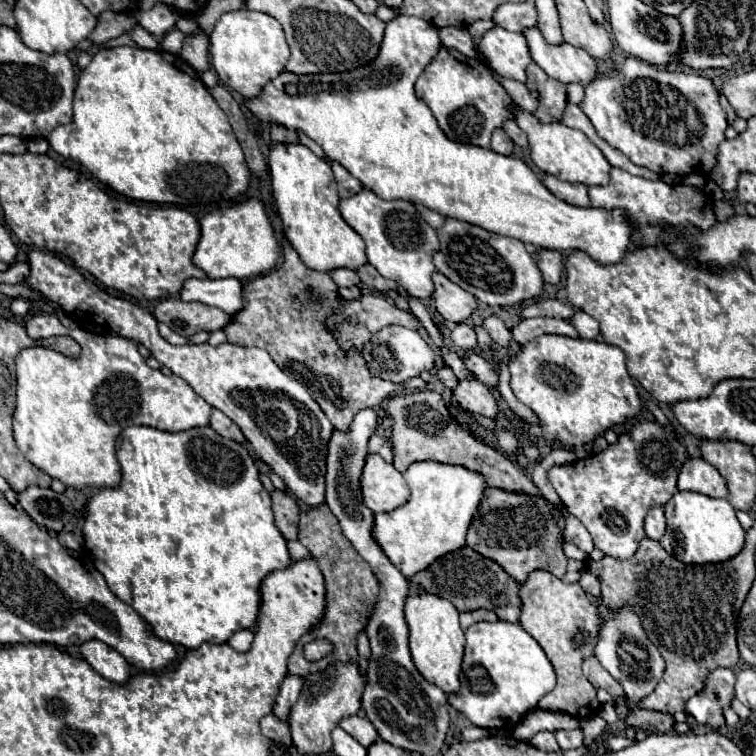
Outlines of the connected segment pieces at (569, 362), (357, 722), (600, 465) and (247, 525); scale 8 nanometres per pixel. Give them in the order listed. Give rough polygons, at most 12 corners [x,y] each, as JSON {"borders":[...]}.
{"borders":[[[541,335],[509,359],[537,439],[587,445],[641,399],[607,343]],[[357,715],[341,721],[339,727],[363,747],[379,739],[373,723]],[[635,421],[605,451],[557,465],[563,509],[609,557],[677,493],[687,447]],[[131,425],[85,549],[197,649],[291,563],[241,443]]]}

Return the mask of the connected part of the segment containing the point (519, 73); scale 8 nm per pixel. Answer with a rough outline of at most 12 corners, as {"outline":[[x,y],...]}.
{"outline":[[493,27],[477,51],[501,77],[525,81],[521,33]]}

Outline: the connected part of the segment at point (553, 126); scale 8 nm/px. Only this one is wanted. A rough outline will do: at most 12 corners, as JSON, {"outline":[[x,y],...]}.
{"outline":[[517,107],[533,163],[561,181],[607,185],[609,161],[579,129]]}

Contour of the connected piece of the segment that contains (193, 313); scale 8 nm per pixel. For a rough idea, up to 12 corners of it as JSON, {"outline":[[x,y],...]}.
{"outline":[[163,299],[155,319],[183,337],[223,329],[231,317],[217,307]]}

